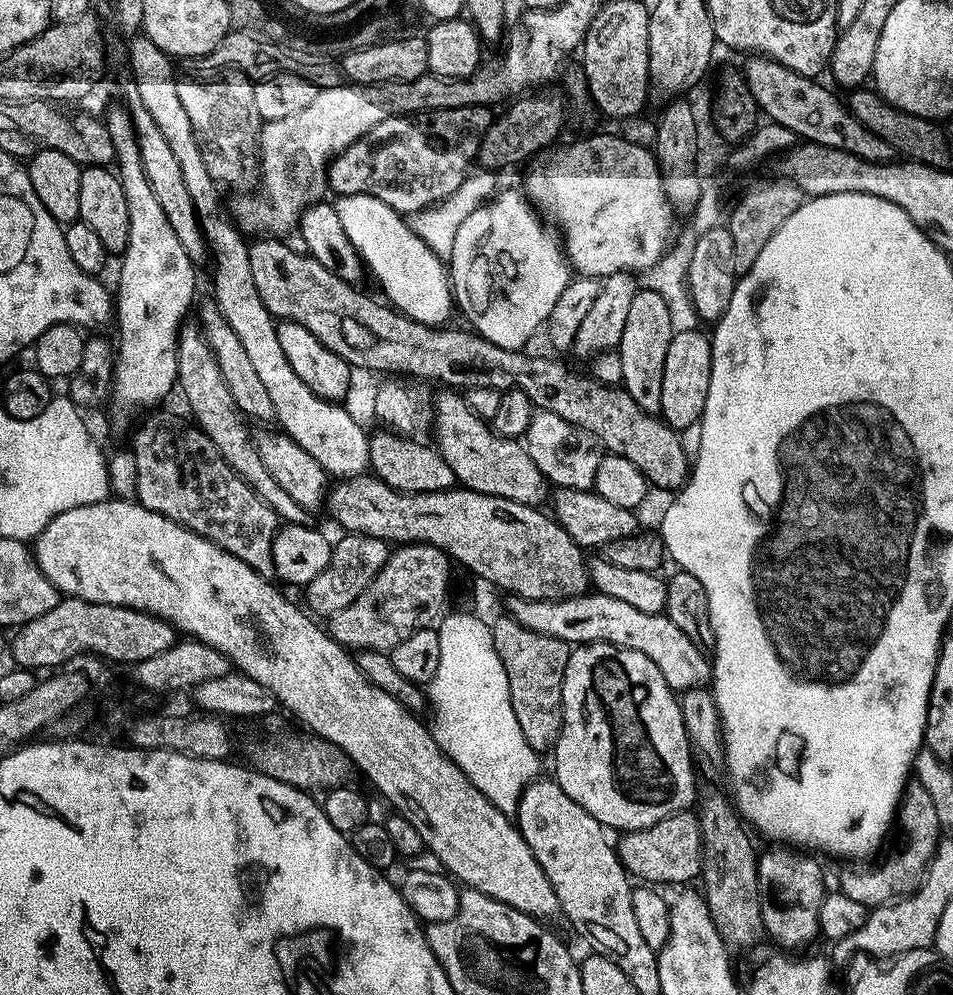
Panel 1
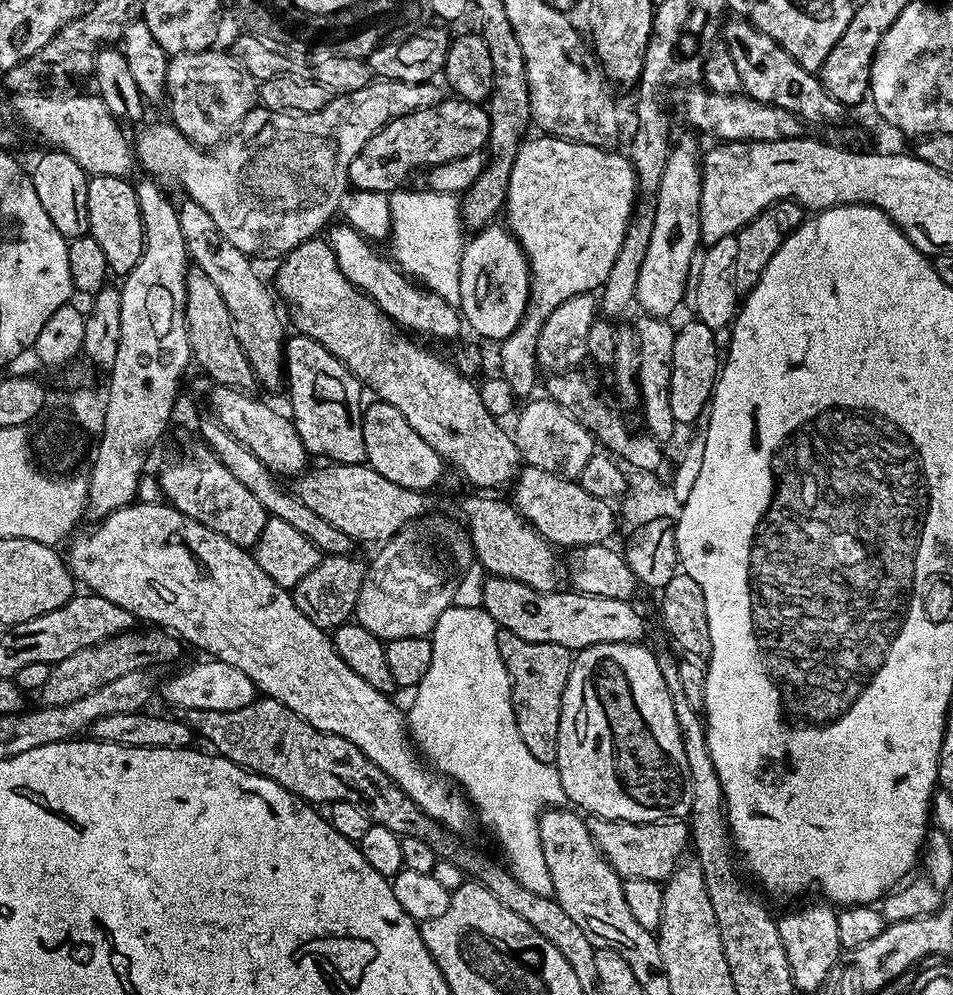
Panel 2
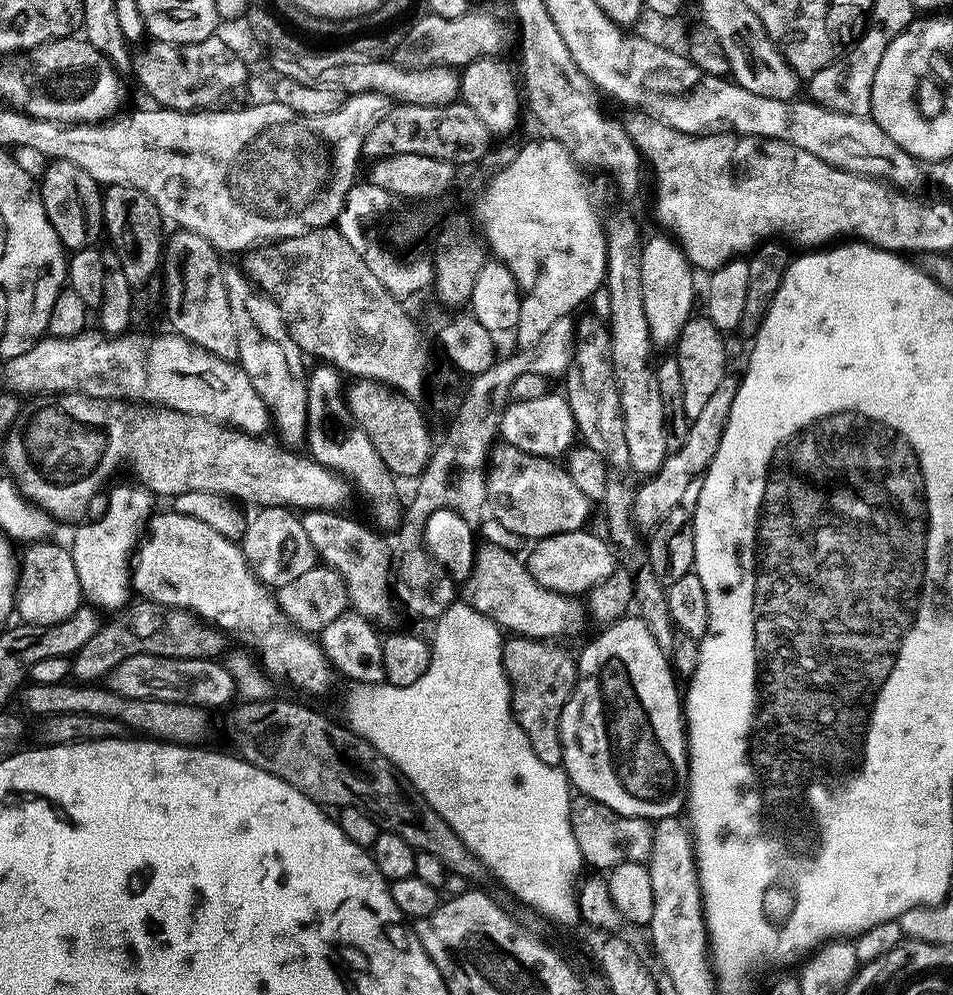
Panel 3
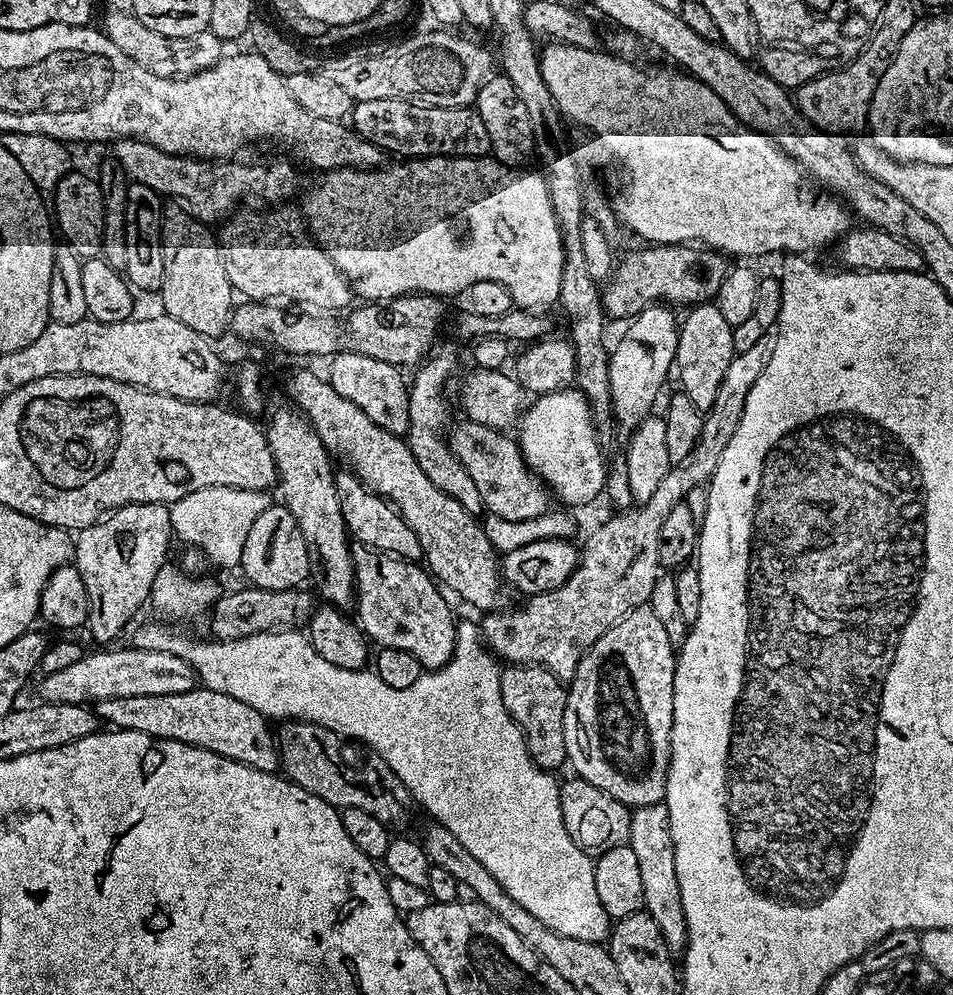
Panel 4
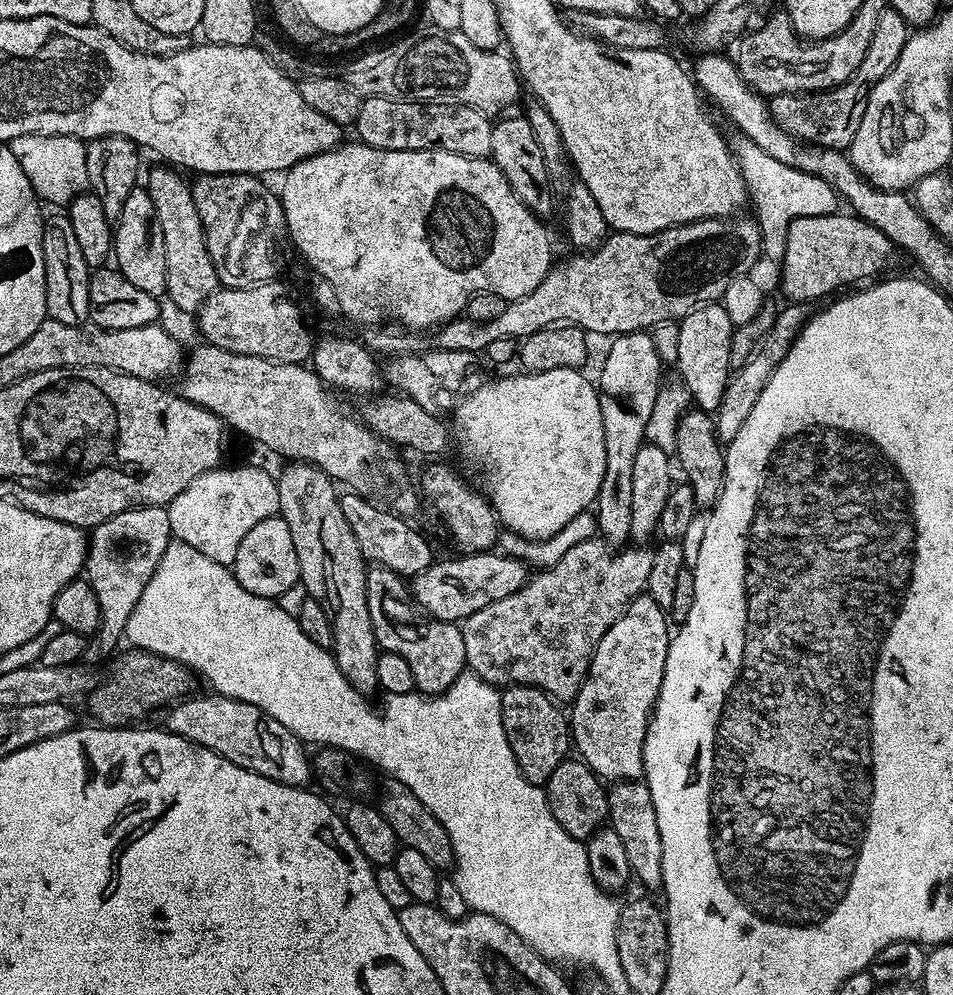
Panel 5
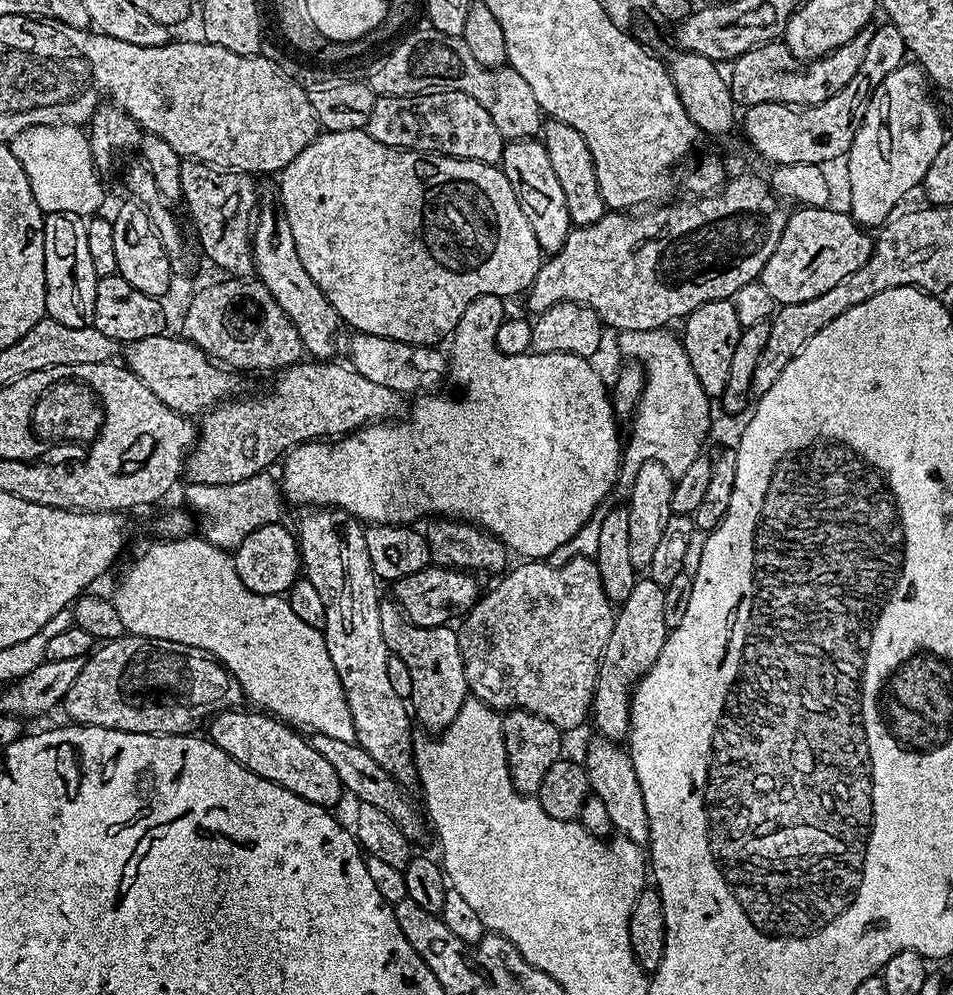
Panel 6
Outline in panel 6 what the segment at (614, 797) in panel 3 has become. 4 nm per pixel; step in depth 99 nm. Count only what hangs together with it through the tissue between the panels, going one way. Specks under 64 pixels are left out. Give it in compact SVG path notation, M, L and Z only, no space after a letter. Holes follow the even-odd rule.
M643 578L633 583L628 589L628 596L619 605L615 613L613 629L610 638L604 647L604 653L598 666L598 678L596 689L592 699L592 711L590 713L591 723L596 723L596 728L601 737L605 740L617 742L627 741L628 729L632 726L632 694L636 683L644 677L654 666L658 654L662 654L662 646L669 643L670 629L666 626L666 602L664 601L665 587L659 585L649 578Z

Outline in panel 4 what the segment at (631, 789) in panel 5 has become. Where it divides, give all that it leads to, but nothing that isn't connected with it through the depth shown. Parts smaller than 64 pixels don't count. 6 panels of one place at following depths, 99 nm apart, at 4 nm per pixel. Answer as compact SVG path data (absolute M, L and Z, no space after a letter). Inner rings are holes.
M663 802L645 808L631 809L628 845L634 850L642 877L643 911L649 912L666 938L666 946L673 954L680 954L688 942L686 916L682 914L682 894L678 890L678 872L674 870L674 846L670 838L670 818Z

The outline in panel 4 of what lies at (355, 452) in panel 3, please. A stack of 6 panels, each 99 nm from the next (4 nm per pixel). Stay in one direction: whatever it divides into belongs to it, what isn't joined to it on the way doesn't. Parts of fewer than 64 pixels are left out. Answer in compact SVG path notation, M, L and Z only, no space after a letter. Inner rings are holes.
M336 472L336 493L342 506L342 518L348 528L348 535L357 545L376 548L379 552L388 552L391 556L400 556L403 560L419 561L424 551L418 542L418 534L406 526L400 513L384 497L374 494L353 472Z

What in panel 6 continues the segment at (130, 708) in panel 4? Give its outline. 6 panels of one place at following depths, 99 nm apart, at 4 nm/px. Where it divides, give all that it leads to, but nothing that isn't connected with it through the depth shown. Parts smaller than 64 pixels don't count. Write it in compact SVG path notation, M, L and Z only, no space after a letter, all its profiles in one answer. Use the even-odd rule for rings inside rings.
M229 708L211 717L206 724L207 739L226 750L226 754L246 766L246 770L306 798L306 802L314 802L329 810L335 809L335 804L340 796L345 795L345 791L334 766L330 766L330 762L326 762L326 758L322 758L322 754L318 754L318 750L314 750L305 737L303 740L295 727L264 710L244 711Z

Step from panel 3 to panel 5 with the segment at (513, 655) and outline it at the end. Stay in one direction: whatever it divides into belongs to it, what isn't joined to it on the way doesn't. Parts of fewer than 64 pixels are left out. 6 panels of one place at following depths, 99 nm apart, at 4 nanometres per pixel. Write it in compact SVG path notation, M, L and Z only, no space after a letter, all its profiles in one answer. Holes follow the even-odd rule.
M509 684L500 692L502 706L502 730L506 730L506 738L510 742L510 750L514 750L514 758L518 762L518 770L531 784L547 785L550 774L558 770L560 763L570 752L570 720L559 703L548 693L532 684Z

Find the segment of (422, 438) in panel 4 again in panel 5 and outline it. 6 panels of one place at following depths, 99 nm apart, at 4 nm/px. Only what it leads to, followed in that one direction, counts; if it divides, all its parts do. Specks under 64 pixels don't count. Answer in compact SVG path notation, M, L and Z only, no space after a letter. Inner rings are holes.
M432 460L423 468L419 484L421 491L425 492L423 495L431 498L457 553L468 555L491 551L499 541L500 523L496 512L481 491L475 491L454 469L442 463Z

